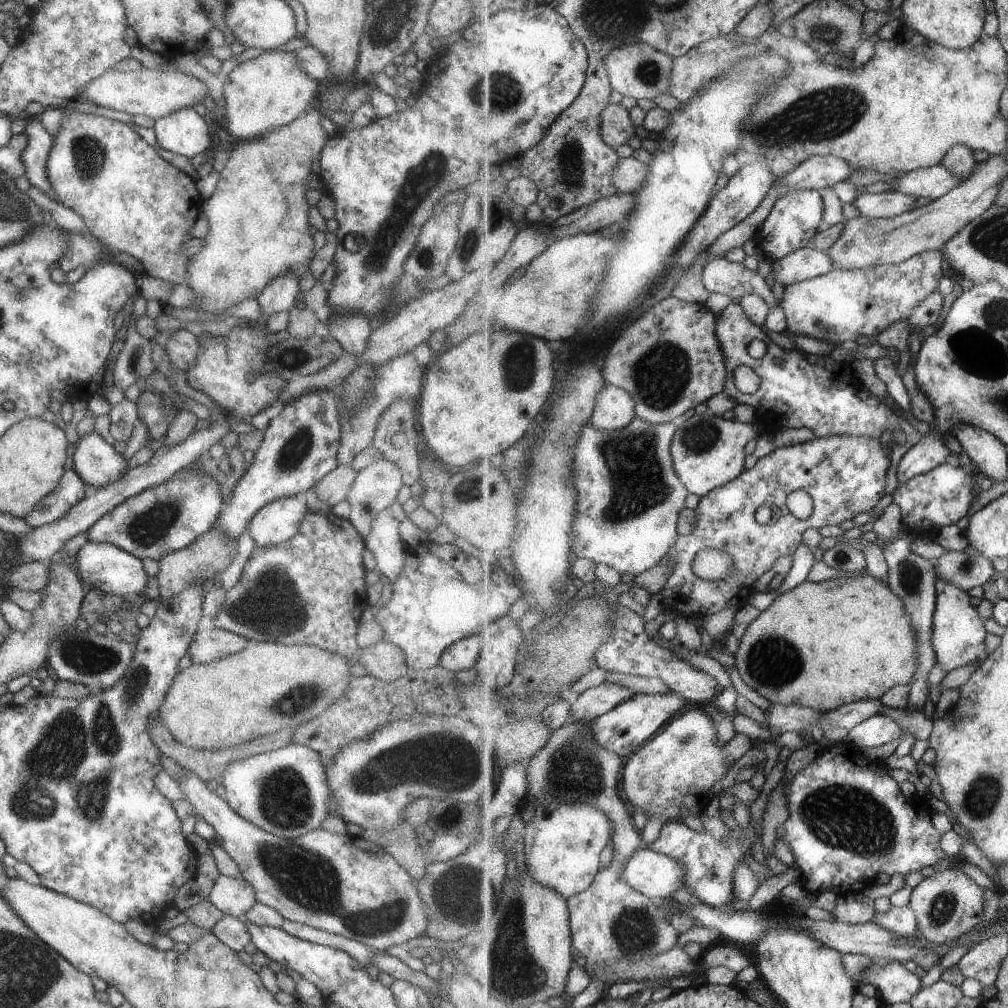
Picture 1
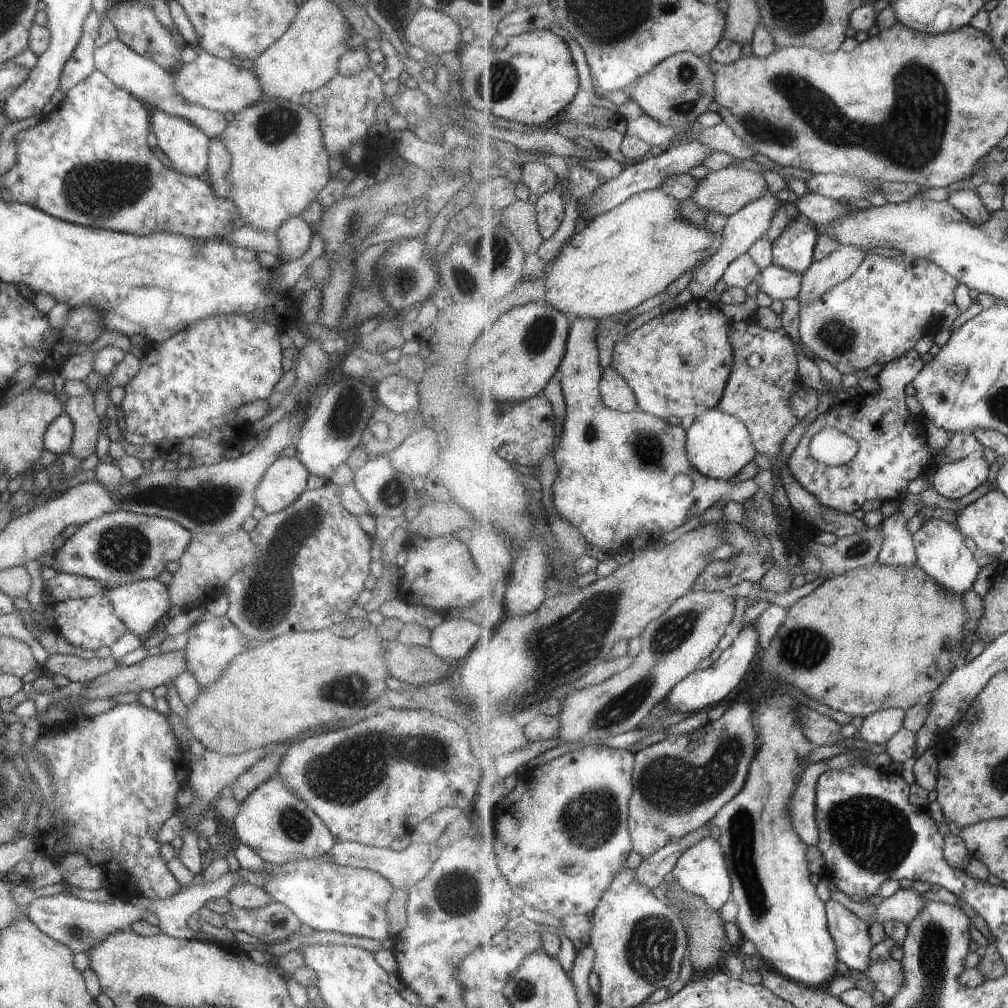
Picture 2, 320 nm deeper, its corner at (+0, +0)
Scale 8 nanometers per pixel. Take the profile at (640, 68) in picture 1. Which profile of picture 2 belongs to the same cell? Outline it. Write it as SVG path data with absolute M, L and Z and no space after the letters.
M693 53L670 56L644 75L631 93L642 112L674 127L696 123L701 114L714 108L715 96L715 73L709 60Z

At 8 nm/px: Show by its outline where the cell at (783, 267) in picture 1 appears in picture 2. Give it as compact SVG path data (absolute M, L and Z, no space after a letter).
M779 265L762 269L759 277L759 291L767 294L771 300L797 299L802 289L803 275Z

